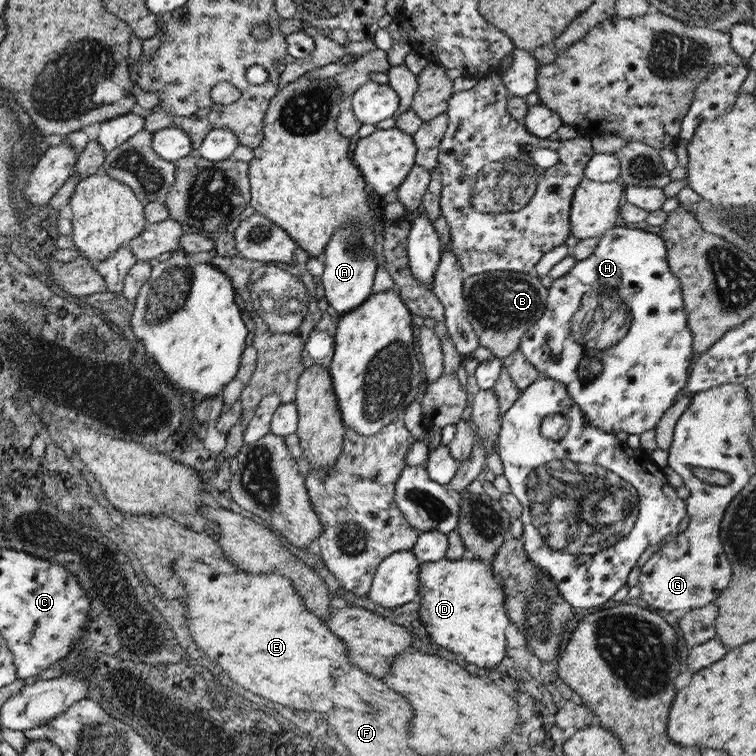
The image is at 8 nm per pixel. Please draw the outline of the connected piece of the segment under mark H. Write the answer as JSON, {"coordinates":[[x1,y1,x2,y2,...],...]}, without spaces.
{"coordinates":[[618,223,601,235,597,246,587,258,578,260,567,274,553,279,546,290,547,300,540,319,520,338,518,351,523,353,525,360,532,364,541,376,564,384,569,398,581,409,591,426,606,433,623,430,627,434,638,435,654,429,661,415,674,403,674,399,683,393,690,365,696,357,692,352,692,334,687,328,687,317,683,312,680,282,671,274,666,261,666,248,660,236,644,231,641,226,633,228]]}

